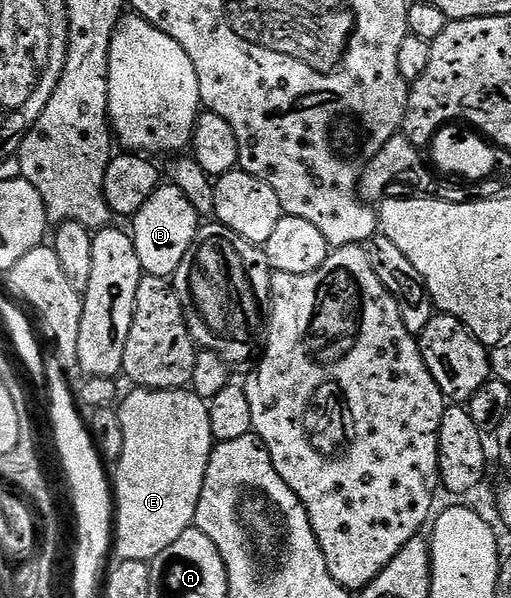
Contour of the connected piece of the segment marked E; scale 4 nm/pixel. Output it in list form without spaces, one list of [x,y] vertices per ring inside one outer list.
[[[131,389],[127,396],[122,396],[117,410],[125,445],[121,457],[114,464],[115,477],[113,473],[113,507],[117,512],[113,522],[113,551],[119,559],[142,563],[156,559],[194,524],[213,446],[207,409],[205,400],[190,389]]]

